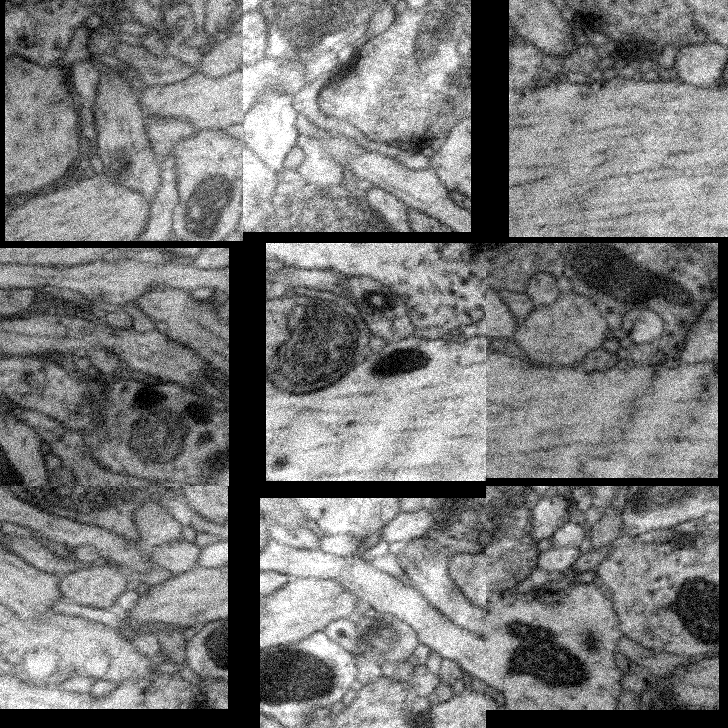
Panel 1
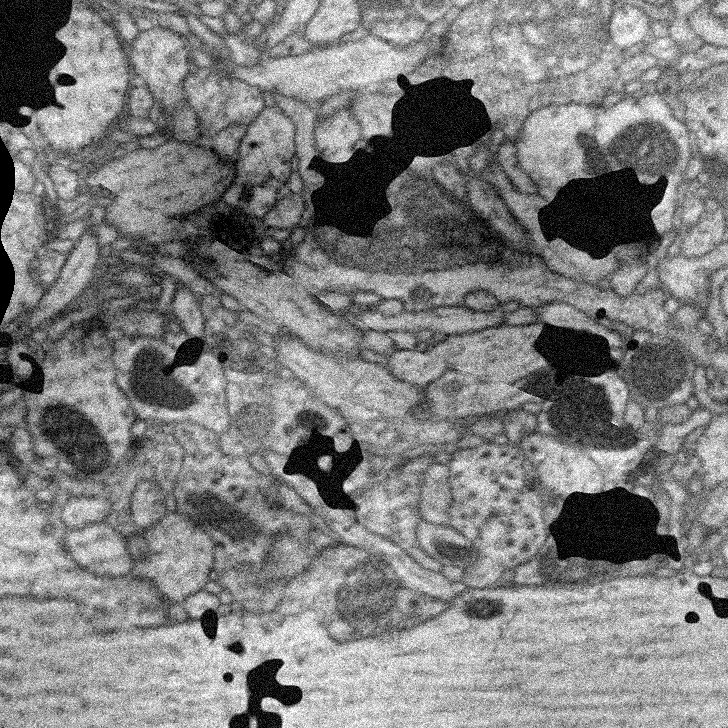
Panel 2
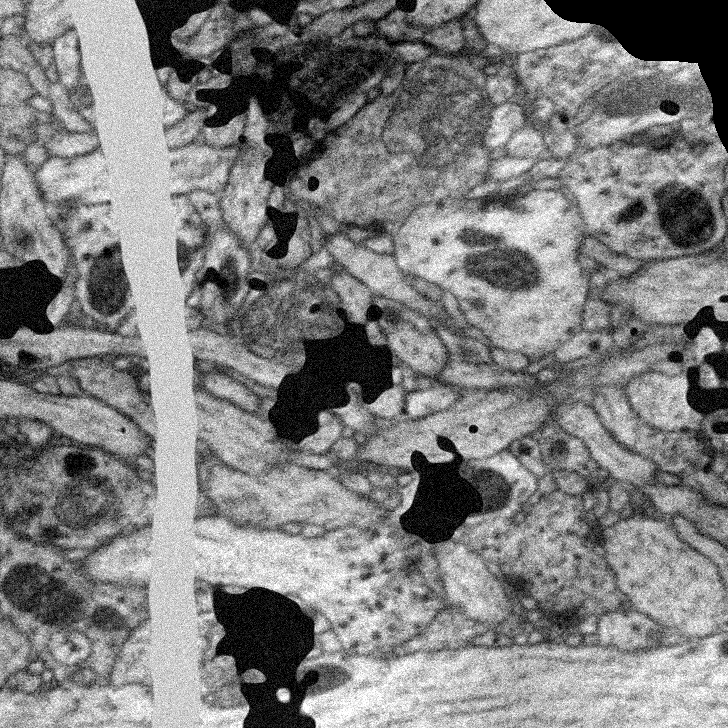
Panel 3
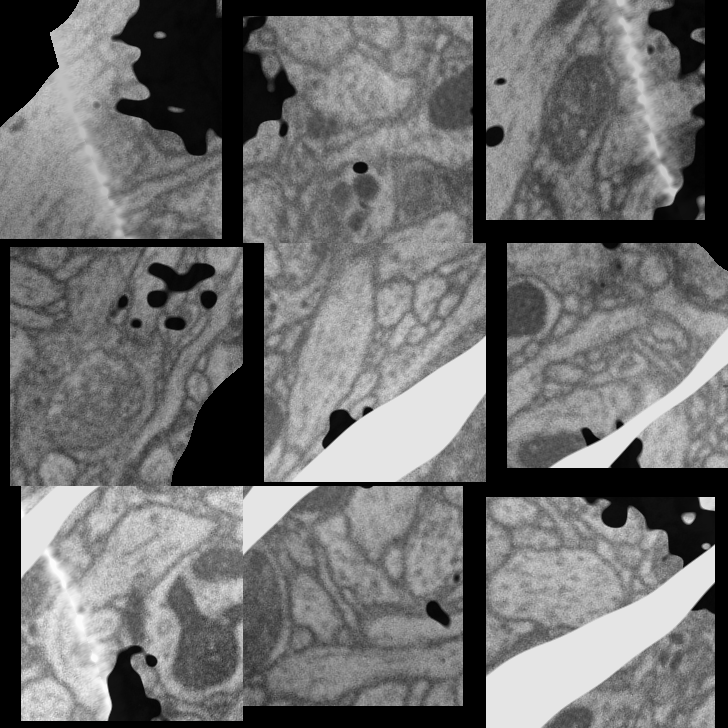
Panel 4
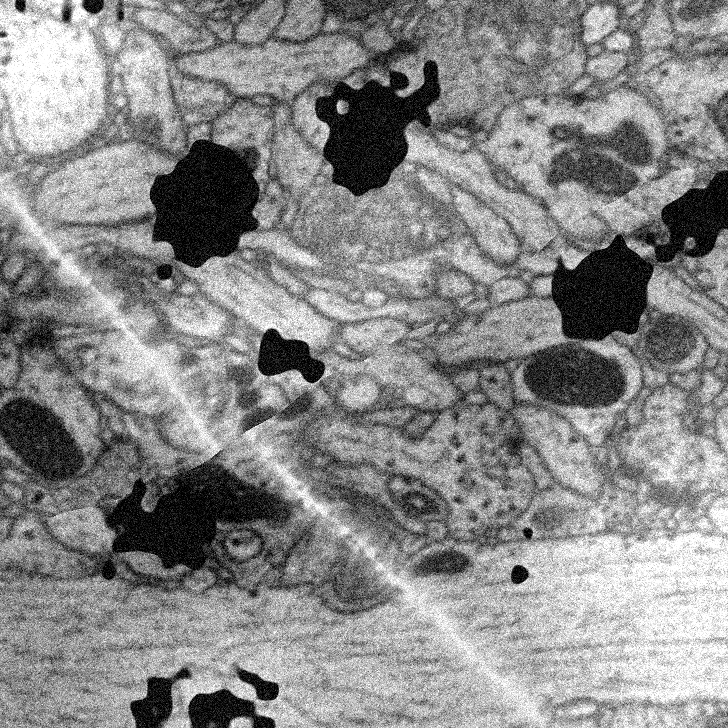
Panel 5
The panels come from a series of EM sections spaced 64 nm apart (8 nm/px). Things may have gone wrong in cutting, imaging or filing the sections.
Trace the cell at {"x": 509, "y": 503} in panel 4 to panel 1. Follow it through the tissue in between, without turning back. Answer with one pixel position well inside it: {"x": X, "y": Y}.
{"x": 704, "y": 64}

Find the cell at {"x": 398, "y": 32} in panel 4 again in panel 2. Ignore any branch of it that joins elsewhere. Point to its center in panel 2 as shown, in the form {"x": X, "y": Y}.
{"x": 149, "y": 506}

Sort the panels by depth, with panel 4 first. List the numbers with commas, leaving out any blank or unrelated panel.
4, 2, 5, 1, 3

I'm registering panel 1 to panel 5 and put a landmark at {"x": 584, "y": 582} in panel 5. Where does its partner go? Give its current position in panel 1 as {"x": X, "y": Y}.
{"x": 549, "y": 132}

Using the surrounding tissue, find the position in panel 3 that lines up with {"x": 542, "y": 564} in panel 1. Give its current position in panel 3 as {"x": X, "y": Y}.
{"x": 500, "y": 169}

